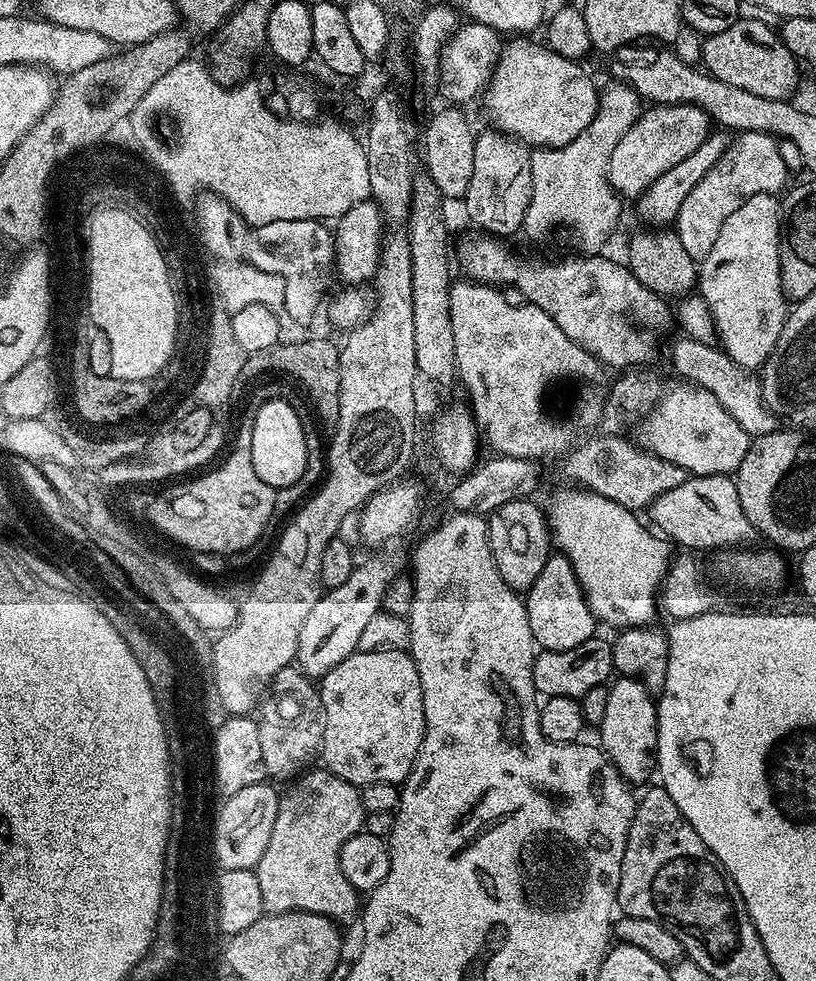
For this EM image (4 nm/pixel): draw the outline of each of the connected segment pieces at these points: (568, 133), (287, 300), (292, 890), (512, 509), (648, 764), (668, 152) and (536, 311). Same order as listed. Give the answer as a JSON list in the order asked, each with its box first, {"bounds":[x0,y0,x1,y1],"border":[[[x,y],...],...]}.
[{"bounds":[482,42,602,148],"border":[[[520,42],[508,47],[501,53],[496,70],[488,82],[482,101],[488,107],[488,116],[492,119],[491,127],[497,132],[513,137],[525,146],[536,148],[561,148],[568,144],[596,117],[602,101],[596,97],[596,84],[580,69],[581,65],[574,60],[562,58],[551,52],[546,46]]]},{"bounds":[239,219,336,324],"border":[[[319,219],[282,221],[242,238],[239,247],[248,256],[248,260],[259,264],[260,270],[272,272],[284,279],[283,315],[290,316],[298,324],[310,323],[328,283],[334,280],[336,242],[333,229]]]},{"bounds":[254,770,366,921],"border":[[[327,770],[305,771],[283,789],[278,806],[278,818],[274,818],[274,831],[270,843],[254,869],[258,887],[262,890],[262,906],[265,913],[313,912],[333,921],[348,920],[358,912],[358,893],[346,882],[340,865],[342,846],[354,833],[361,831],[366,815],[360,797],[361,789]]]},{"bounds":[486,498,550,594],"border":[[[532,498],[511,500],[502,506],[498,506],[496,510],[488,513],[486,517],[488,545],[490,546],[492,561],[495,562],[496,568],[502,574],[504,581],[518,594],[527,593],[528,588],[534,586],[534,578],[538,578],[538,574],[542,574],[542,566],[546,566],[550,555],[550,529],[546,519],[546,512],[543,507],[540,509],[534,501],[535,499]]]},{"bounds":[598,676,656,786],"border":[[[628,676],[613,679],[607,685],[606,715],[598,726],[600,732],[599,747],[602,749],[607,763],[616,767],[620,775],[629,785],[637,786],[648,775],[654,772],[654,757],[656,755],[656,705],[653,693],[642,686],[642,682],[632,680]]]},{"bounds":[608,103,710,201],"border":[[[699,103],[657,104],[649,109],[625,127],[614,146],[614,154],[610,154],[608,185],[625,201],[635,201],[643,196],[658,177],[670,170],[670,166],[678,166],[682,158],[690,158],[710,133],[710,117]]]},{"bounds":[450,278,601,457],"border":[[[467,278],[457,279],[453,283],[450,290],[450,330],[454,338],[459,383],[464,383],[472,395],[470,408],[477,425],[482,429],[483,439],[485,436],[489,446],[496,451],[493,453],[501,457],[530,454],[530,420],[538,420],[538,402],[549,399],[553,391],[552,384],[560,383],[562,391],[570,394],[578,372],[582,372],[582,378],[594,381],[601,379],[601,361],[578,342],[568,338],[562,330],[558,330],[558,322],[554,322],[550,314],[527,302],[506,302],[503,291],[490,284],[480,284],[477,280]]]}]

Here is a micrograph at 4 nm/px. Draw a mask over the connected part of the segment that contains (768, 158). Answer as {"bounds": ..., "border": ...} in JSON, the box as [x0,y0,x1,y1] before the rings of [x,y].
{"bounds":[674,132,790,262],"border":[[[764,132],[739,133],[702,182],[690,190],[674,221],[676,237],[682,246],[686,246],[686,254],[698,262],[704,260],[706,254],[710,254],[710,246],[714,246],[714,238],[718,238],[718,230],[722,230],[722,222],[726,222],[726,218],[746,202],[746,198],[763,192],[780,194],[789,187],[790,173],[786,162],[782,162],[782,154],[778,154],[776,142],[777,137]]]}

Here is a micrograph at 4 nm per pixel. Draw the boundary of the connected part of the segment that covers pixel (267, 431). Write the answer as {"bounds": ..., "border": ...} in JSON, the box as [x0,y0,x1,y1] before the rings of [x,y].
{"bounds":[247,399,306,490],"border":[[[287,399],[268,400],[252,416],[252,432],[247,433],[248,449],[254,462],[254,474],[266,486],[283,490],[297,487],[306,470],[306,438],[302,438],[302,422],[288,405]]]}

